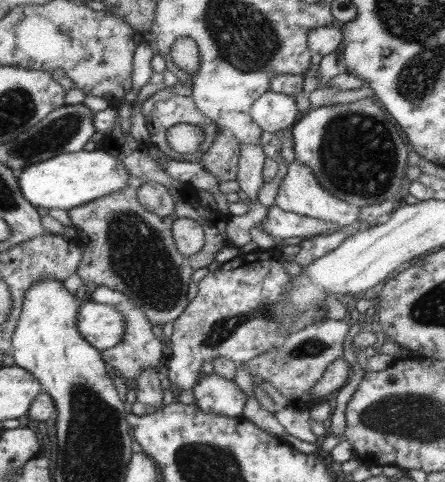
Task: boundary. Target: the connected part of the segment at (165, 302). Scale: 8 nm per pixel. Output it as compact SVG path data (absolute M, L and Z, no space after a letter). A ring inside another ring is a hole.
M117 116L111 132L104 134L100 148L118 158L124 169L128 169L130 180L123 189L92 200L82 207L68 209L67 212L79 232L77 242L86 246L77 268L78 276L97 286L123 292L136 308L144 310L144 316L150 323L163 324L168 329L188 306L190 276L198 268L206 268L214 262L219 250L232 246L226 235L231 214L217 208L204 208L195 187L168 176L164 167L149 155L148 146L134 139L130 133L124 134L120 129L120 117ZM146 182L163 184L172 193L175 209L169 217L146 210L138 200L138 187ZM177 218L191 218L202 225L205 246L196 254L182 256L178 252L171 231L172 223Z

